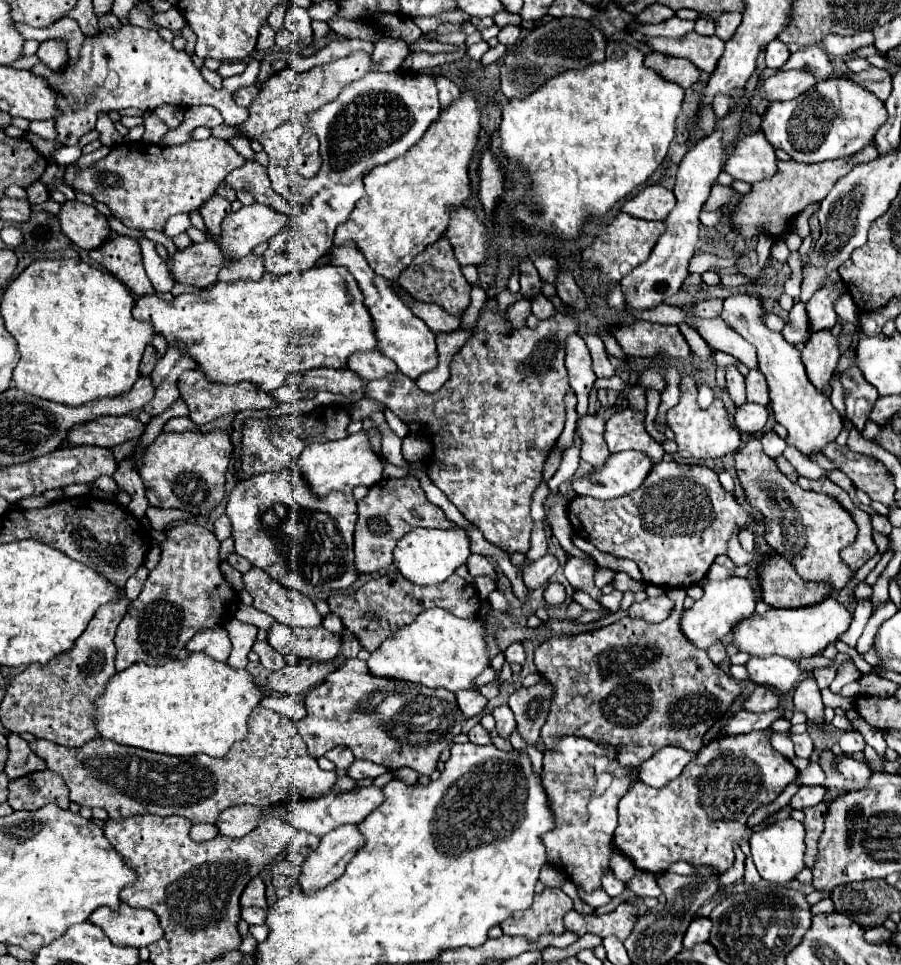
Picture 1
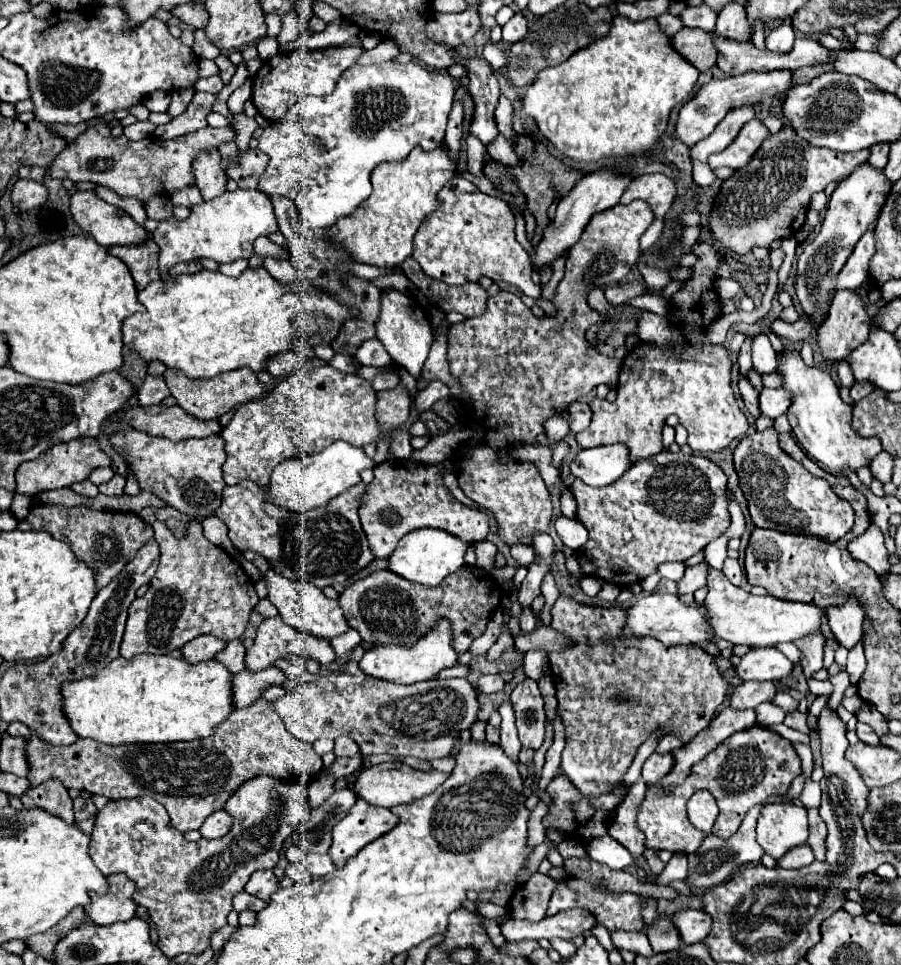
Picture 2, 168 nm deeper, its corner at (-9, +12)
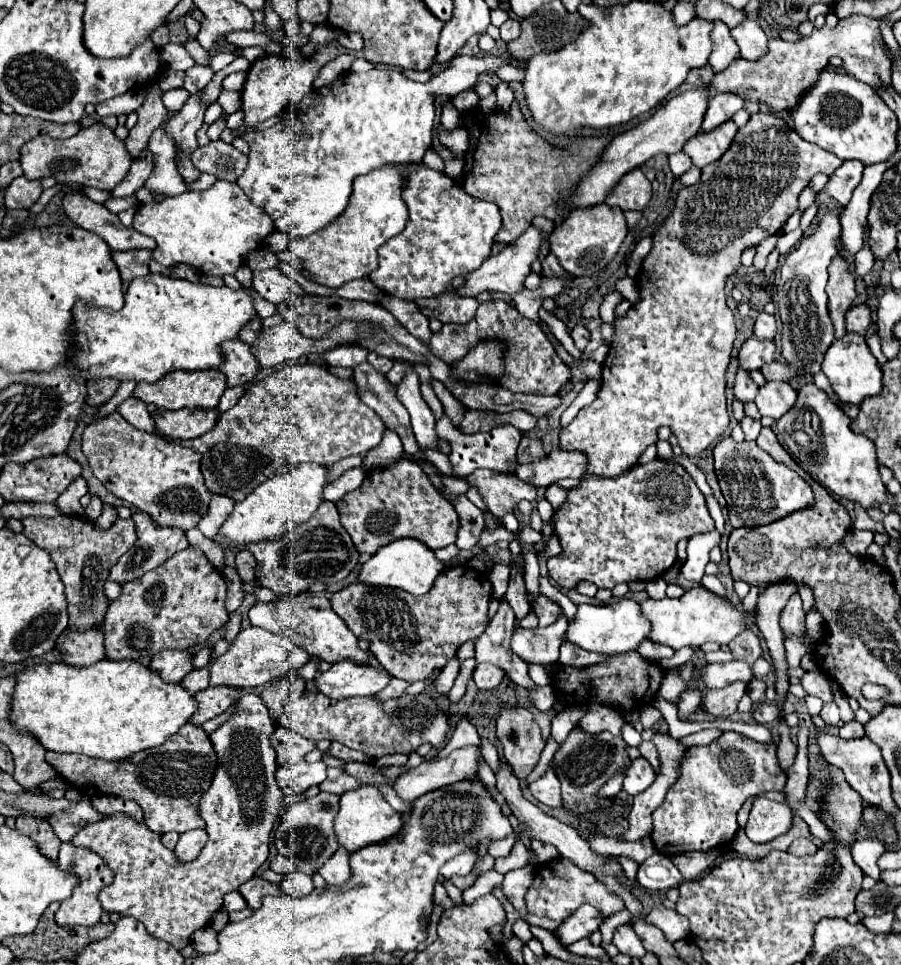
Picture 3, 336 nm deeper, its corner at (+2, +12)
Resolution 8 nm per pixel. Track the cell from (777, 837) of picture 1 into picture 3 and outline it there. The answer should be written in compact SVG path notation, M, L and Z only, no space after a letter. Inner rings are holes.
M758 798L750 810L750 818L744 830L752 842L766 844L786 834L790 826L792 826L792 810L786 804Z

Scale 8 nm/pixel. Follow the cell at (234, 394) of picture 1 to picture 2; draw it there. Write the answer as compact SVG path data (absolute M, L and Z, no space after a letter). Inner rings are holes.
M167 368L165 380L167 380L167 386L169 386L173 398L177 400L177 404L185 412L193 414L199 420L217 420L219 416L233 410L235 406L245 404L249 400L257 400L257 398L267 394L267 386L259 382L259 378L255 376L253 370L247 370L247 368L239 368L239 370L227 372L227 374L219 374L217 378L211 378L211 380L193 380L193 378L187 378L185 374L179 374L179 370Z

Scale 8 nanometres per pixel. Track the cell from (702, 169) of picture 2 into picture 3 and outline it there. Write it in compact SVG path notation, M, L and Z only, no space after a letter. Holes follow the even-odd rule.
M678 152L678 154L670 156L670 168L676 176L682 176L682 172L686 172L690 166L692 166L692 160L684 152Z

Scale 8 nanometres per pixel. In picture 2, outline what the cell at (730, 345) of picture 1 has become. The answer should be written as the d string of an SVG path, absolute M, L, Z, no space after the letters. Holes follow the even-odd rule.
M765 334L749 336L753 342L753 366L759 374L769 374L777 370L777 354Z

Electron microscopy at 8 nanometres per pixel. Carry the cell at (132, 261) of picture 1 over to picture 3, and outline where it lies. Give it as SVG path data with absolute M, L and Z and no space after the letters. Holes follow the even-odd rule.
M128 250L128 252L112 252L112 258L122 276L122 290L128 288L130 280L138 276L146 276L148 264L152 260L152 250Z

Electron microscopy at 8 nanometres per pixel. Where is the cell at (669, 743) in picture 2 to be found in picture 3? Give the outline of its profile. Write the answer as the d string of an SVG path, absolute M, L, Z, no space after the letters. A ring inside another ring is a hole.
M686 688L678 698L678 714L680 714L680 718L692 714L700 706L700 702L702 702L700 688Z

